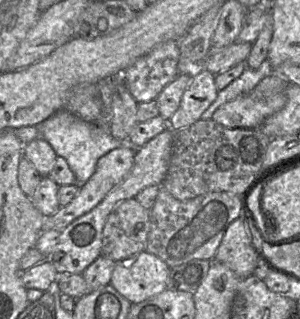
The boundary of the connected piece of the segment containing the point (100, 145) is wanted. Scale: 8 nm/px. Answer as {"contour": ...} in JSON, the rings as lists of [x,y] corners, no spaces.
{"contour":[[[65,109],[59,110],[37,125],[39,137],[45,139],[57,156],[63,157],[73,171],[78,186],[83,185],[93,175],[97,161],[114,149],[130,145],[114,138],[107,127],[88,123]]]}

